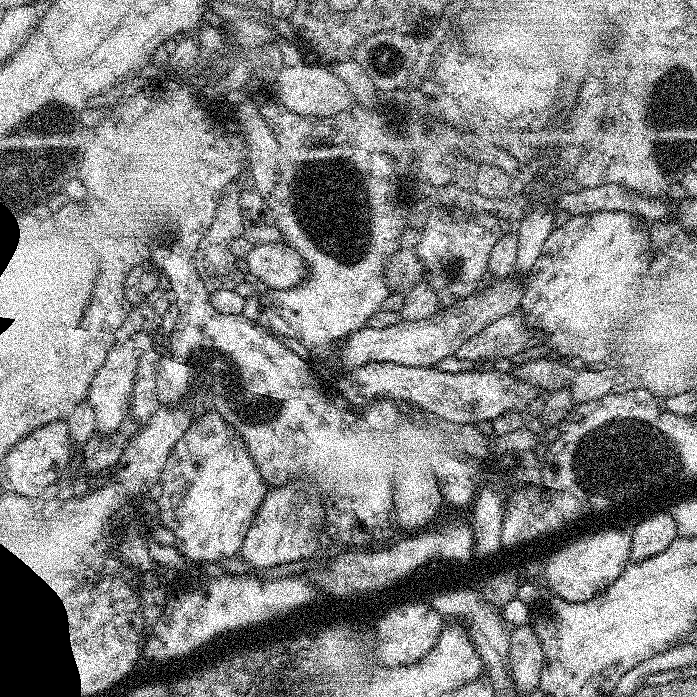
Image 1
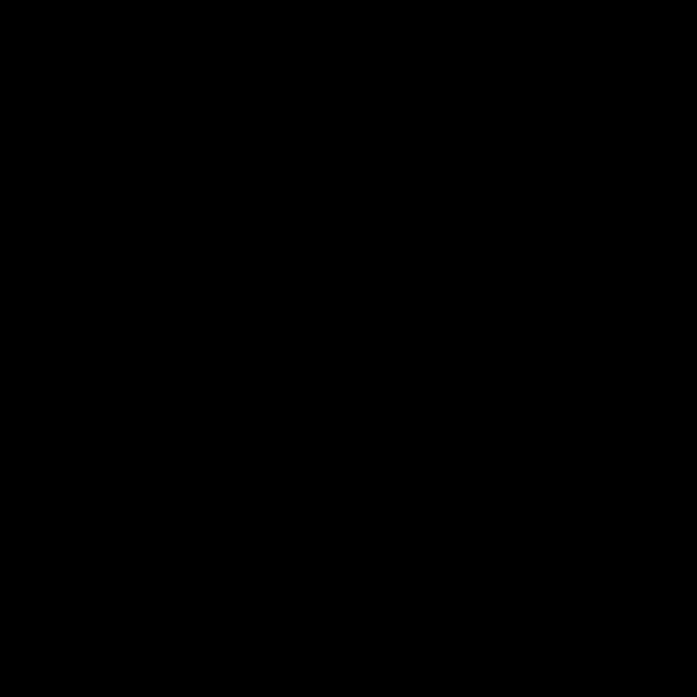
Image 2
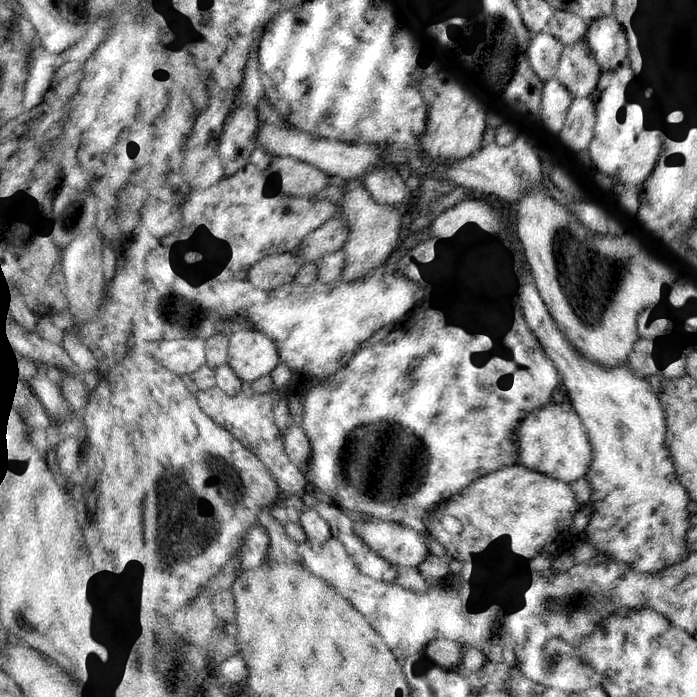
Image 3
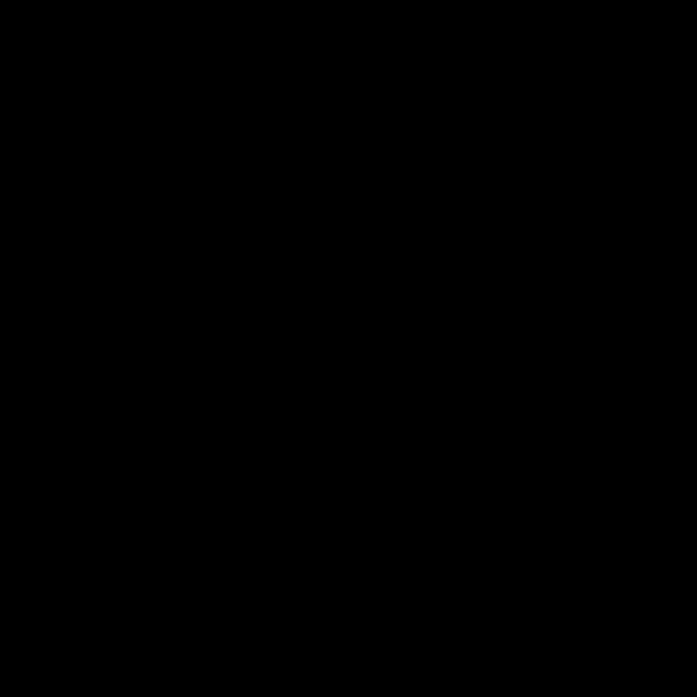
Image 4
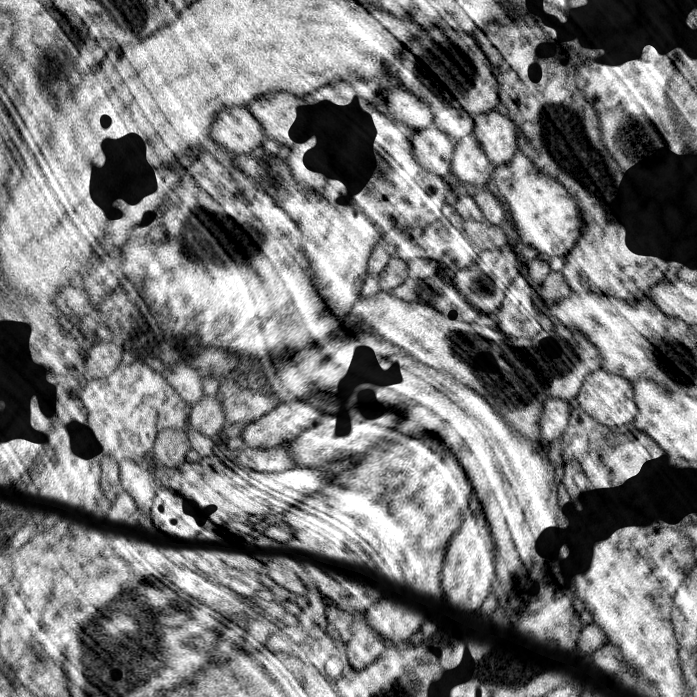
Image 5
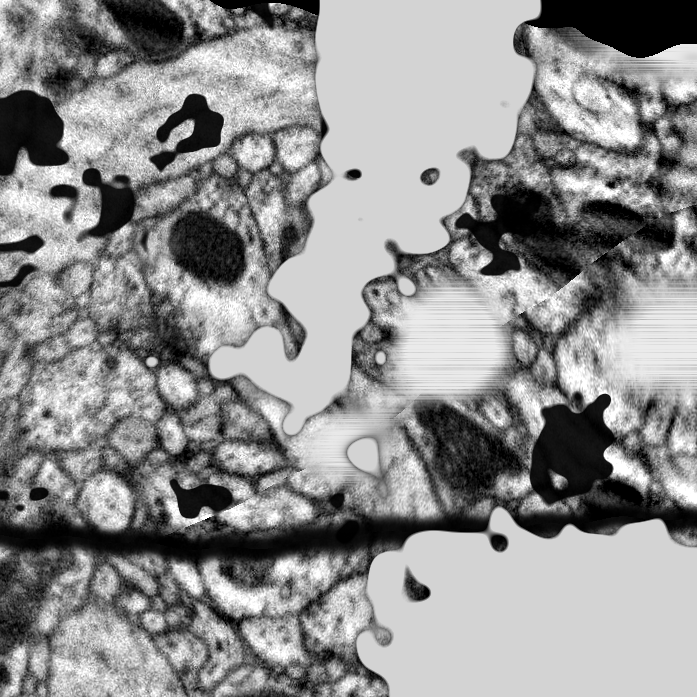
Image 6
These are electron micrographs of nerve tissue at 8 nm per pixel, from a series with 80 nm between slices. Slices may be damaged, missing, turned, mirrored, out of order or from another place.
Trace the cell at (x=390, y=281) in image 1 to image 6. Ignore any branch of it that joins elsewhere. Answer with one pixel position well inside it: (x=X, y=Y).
(x=134, y=438)

